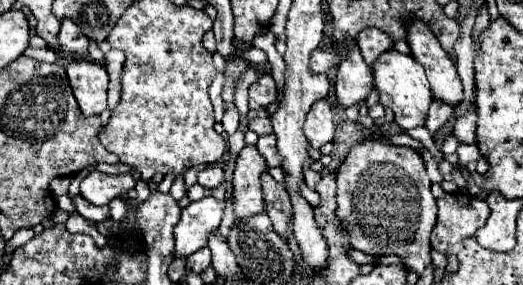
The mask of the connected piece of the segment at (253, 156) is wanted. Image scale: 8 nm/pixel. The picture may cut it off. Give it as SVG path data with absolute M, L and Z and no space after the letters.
M245 145L237 157L233 197L235 197L235 217L251 217L263 211L261 195L261 173L265 169L263 155L255 145Z

